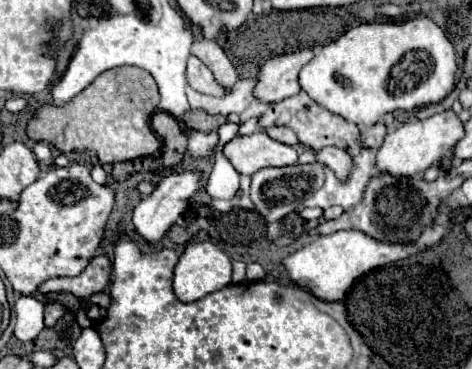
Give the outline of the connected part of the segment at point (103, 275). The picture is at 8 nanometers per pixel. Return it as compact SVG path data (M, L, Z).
M98 254L90 260L90 264L84 268L80 276L74 278L52 278L44 282L38 292L50 294L50 292L72 292L76 298L84 304L90 300L92 294L98 294L108 288L112 274L112 262L106 254Z

